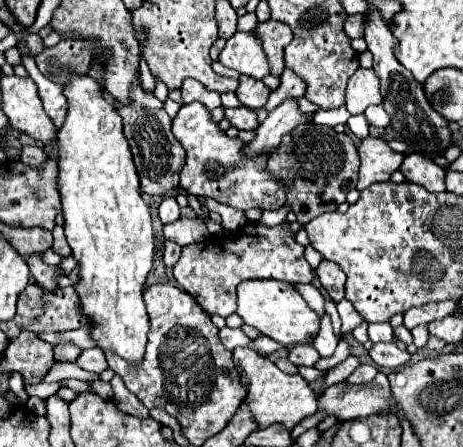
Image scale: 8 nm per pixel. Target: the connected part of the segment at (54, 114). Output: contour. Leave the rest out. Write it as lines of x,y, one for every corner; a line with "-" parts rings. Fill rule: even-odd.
17,45
22,57
22,65
26,67
28,75
32,77
32,81
38,85
38,93
40,99
44,101
44,111
50,115
50,119
54,121
56,127
64,125
66,119
66,109
68,109
68,99
64,97
64,85
48,81
34,65
34,59
28,57
28,48
26,45

